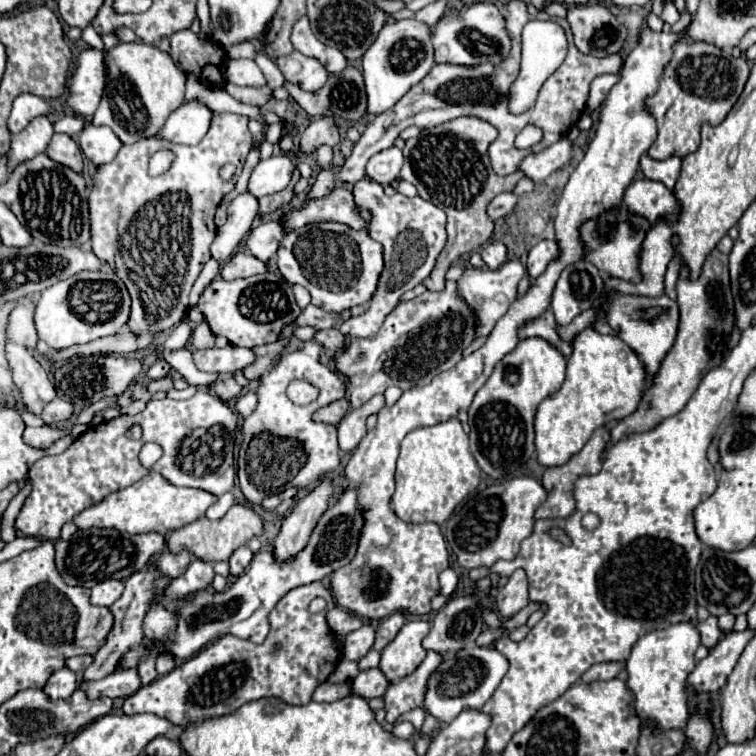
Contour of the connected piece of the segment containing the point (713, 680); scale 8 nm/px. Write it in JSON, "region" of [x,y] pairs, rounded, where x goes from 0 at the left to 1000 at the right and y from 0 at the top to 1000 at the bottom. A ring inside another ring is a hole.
{"region":[[[993,832],[980,837],[962,837],[943,858],[938,858],[938,866],[919,880],[919,885],[911,890],[909,906],[922,917],[948,917],[962,903],[962,896],[967,893],[993,843]]]}

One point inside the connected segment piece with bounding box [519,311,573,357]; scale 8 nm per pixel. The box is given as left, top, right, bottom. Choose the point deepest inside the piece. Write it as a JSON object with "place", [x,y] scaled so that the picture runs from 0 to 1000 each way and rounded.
{"place":[721,433]}

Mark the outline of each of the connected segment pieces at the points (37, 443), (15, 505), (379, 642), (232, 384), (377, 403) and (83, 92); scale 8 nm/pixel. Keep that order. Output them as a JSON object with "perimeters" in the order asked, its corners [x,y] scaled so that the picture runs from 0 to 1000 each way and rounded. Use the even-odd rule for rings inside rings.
{"perimeters":[[[[67,562],[33,565],[33,573],[30,573],[33,586],[46,594],[65,594],[73,583],[78,583],[83,578],[89,578],[89,573],[81,565],[67,565]]],[[[36,636],[36,639],[30,642],[30,647],[17,657],[17,663],[12,665],[9,676],[4,679],[4,687],[1,687],[1,713],[4,713],[7,718],[15,718],[15,716],[22,710],[20,687],[22,687],[28,671],[30,671],[30,663],[33,663],[33,657],[38,655],[38,649],[41,649],[41,639]]],[[[522,811],[512,819],[507,819],[501,827],[499,827],[499,840],[496,840],[496,853],[493,858],[496,861],[504,861],[512,851],[517,851],[525,840],[525,835],[538,824],[538,816],[536,811]]],[[[295,499],[282,509],[282,520],[295,530],[313,528],[319,522],[319,517],[321,517],[321,512],[308,499]]],[[[496,522],[491,530],[485,530],[480,538],[475,541],[464,541],[454,554],[451,560],[446,562],[446,583],[448,583],[448,591],[451,597],[462,599],[467,597],[478,581],[483,578],[483,554],[491,549],[491,546],[499,546],[504,538],[509,536],[509,528],[507,522]]],[[[115,65],[104,73],[102,91],[94,99],[91,139],[110,155],[120,155],[139,118],[139,65]]]]}

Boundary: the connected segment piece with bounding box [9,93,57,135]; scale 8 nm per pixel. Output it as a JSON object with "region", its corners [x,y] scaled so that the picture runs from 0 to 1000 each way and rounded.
{"region":[[[30,123],[17,134],[17,144],[12,152],[12,173],[17,179],[28,176],[49,152],[65,152],[67,155],[73,149],[75,149],[73,142],[62,131],[41,126],[41,123]]]}

